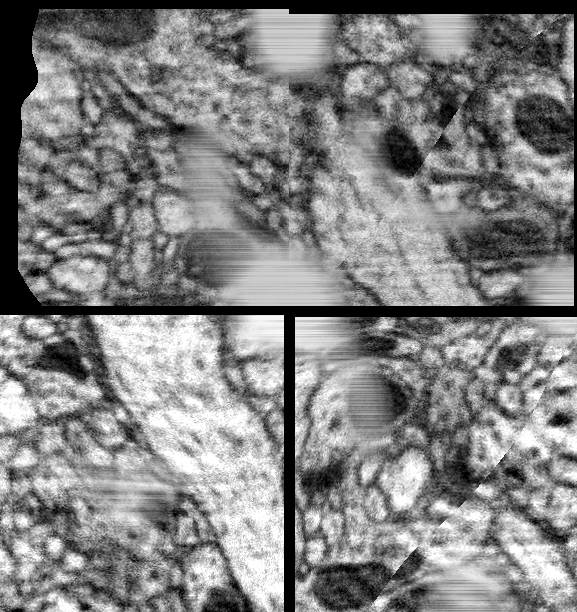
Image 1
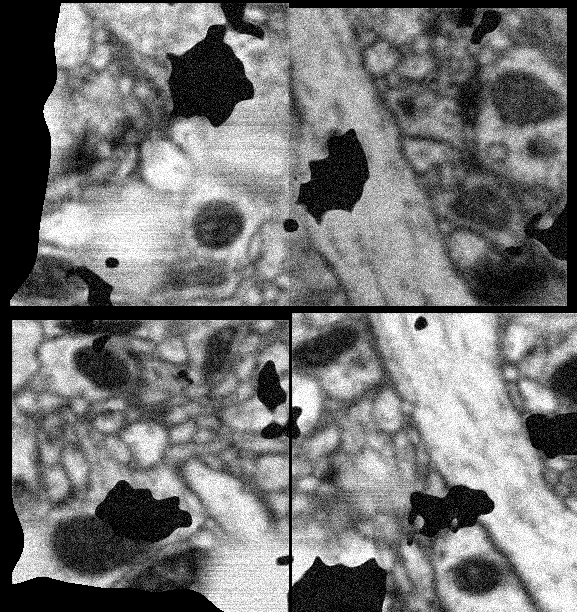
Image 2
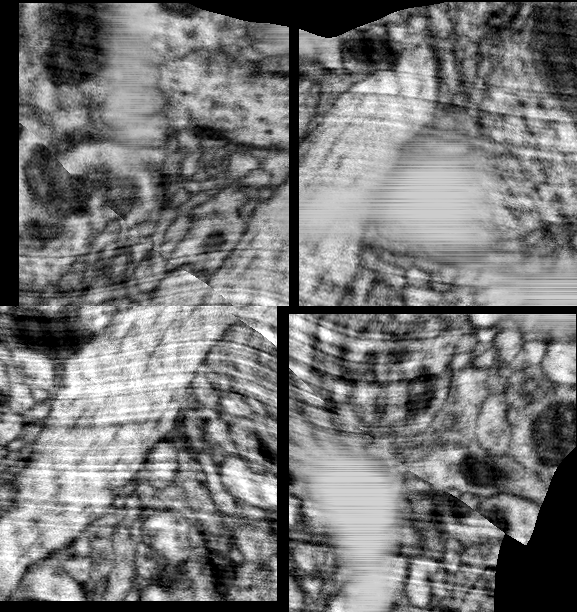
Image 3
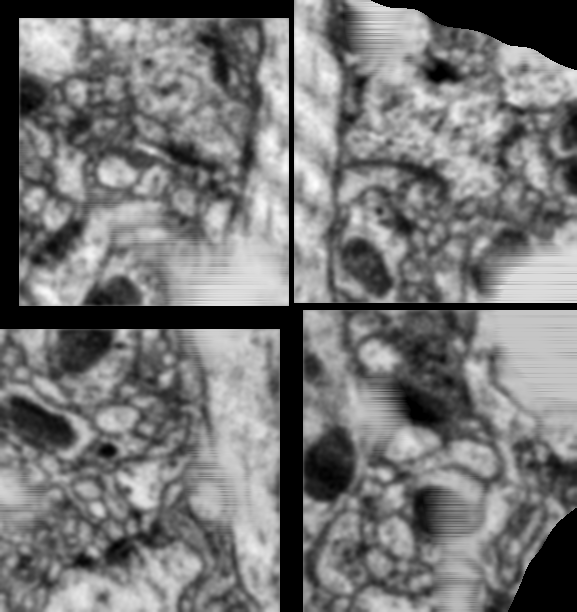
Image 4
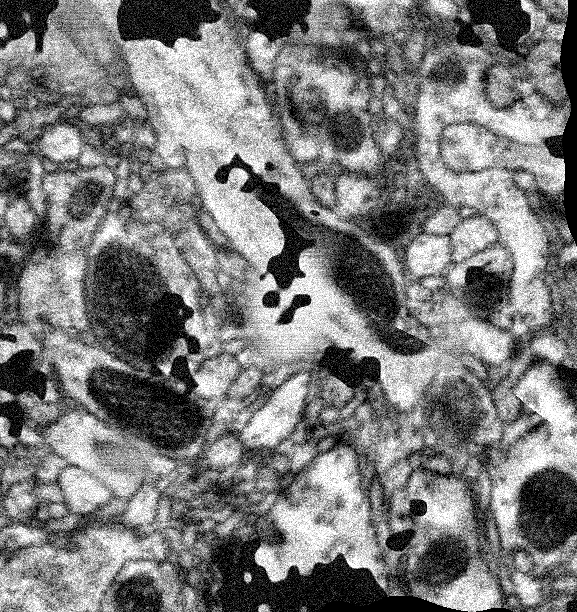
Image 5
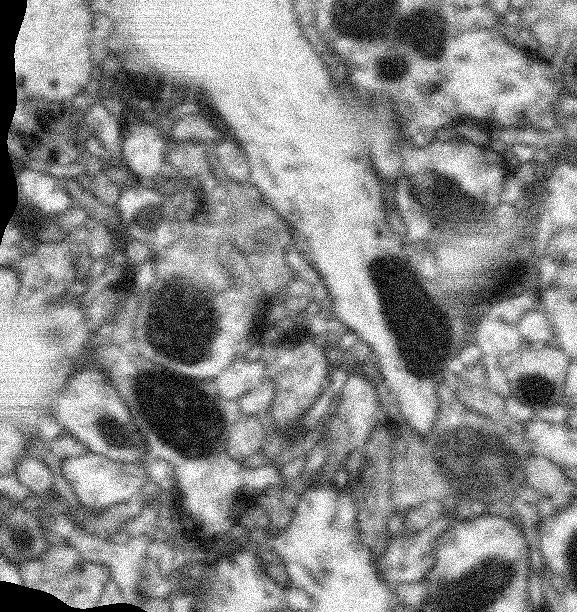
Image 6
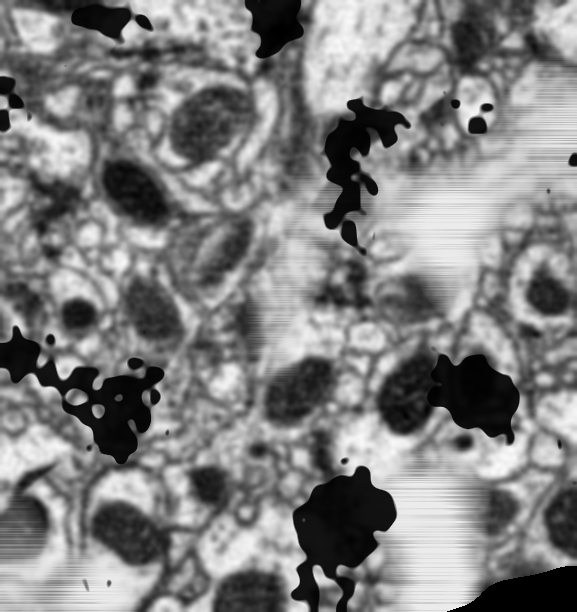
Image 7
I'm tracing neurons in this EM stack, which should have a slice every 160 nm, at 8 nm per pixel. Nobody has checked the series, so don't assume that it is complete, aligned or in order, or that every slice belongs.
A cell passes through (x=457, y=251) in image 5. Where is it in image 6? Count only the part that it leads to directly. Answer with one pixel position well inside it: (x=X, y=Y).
(x=534, y=326)

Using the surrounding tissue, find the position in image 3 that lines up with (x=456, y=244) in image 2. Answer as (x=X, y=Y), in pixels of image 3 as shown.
(x=106, y=315)

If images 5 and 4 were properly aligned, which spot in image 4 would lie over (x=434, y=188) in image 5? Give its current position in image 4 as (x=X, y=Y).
(x=456, y=388)

